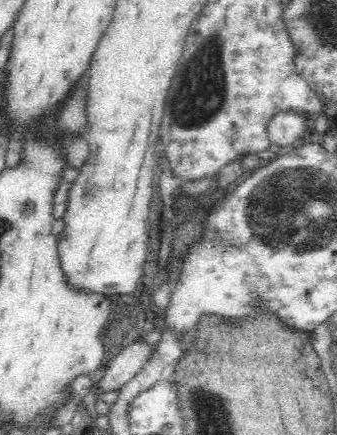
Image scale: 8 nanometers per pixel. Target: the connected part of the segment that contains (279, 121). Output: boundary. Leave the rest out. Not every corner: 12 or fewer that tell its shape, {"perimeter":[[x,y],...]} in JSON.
{"perimeter":[[295,111],[273,115],[269,141],[295,145],[310,130],[306,116]]}

